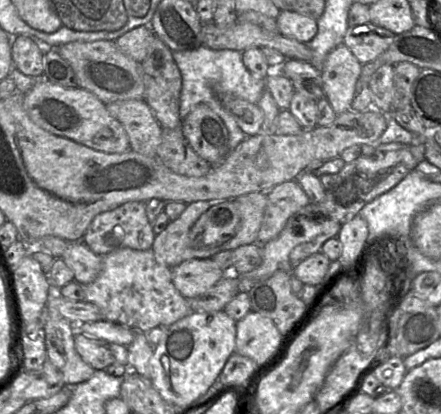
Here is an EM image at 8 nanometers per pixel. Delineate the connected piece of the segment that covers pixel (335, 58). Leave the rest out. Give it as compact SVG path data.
M343 43L327 55L322 68L322 88L336 114L351 109L362 67Z

